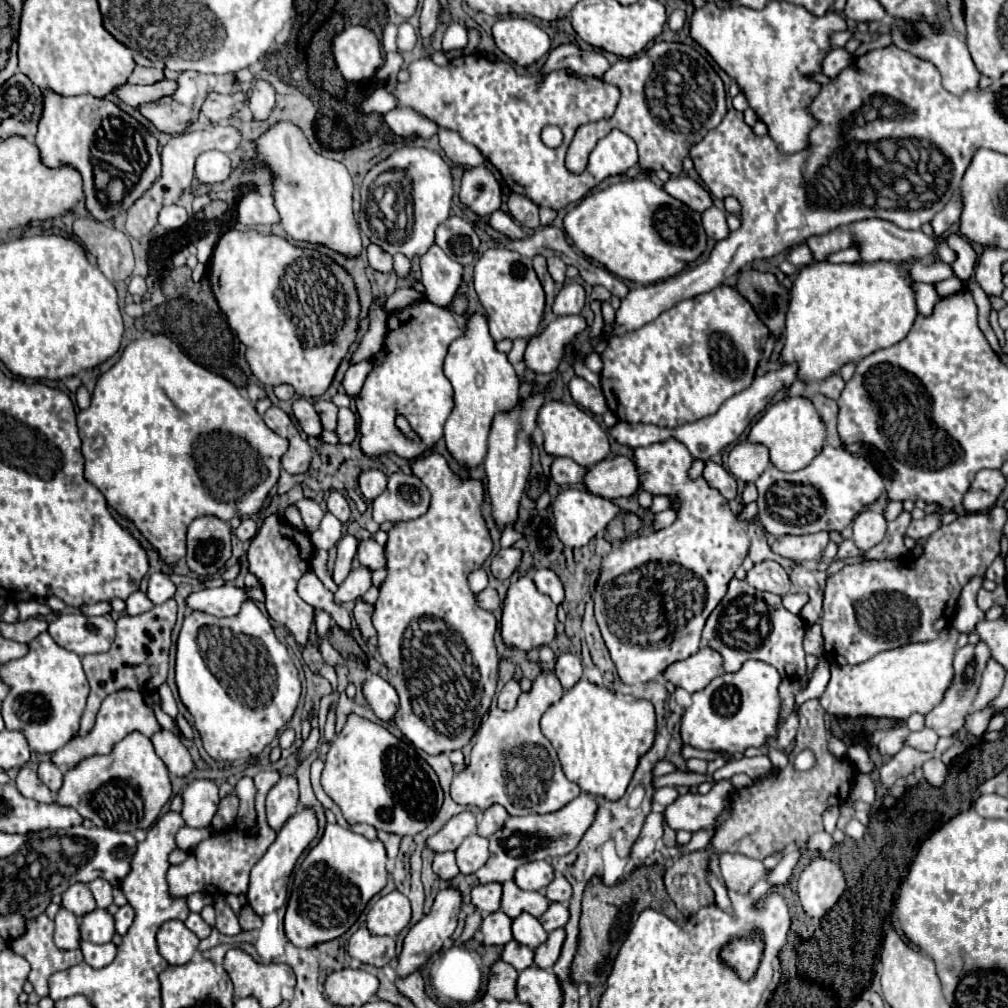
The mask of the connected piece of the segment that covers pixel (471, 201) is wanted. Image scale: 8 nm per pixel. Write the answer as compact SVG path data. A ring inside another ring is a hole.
M477 166L477 168L469 168L463 174L459 198L477 216L485 218L501 206L501 188L495 176L491 174L491 170Z

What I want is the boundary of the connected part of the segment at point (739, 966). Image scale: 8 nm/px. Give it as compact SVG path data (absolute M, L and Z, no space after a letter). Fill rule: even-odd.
M753 934L751 938L739 938L739 940L733 940L731 944L727 944L721 950L721 958L727 966L737 970L741 980L749 980L757 972L761 952L763 952L763 944L761 944L759 936Z

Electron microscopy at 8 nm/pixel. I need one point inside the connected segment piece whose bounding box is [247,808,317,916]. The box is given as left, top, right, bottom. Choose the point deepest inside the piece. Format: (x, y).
(267, 892)

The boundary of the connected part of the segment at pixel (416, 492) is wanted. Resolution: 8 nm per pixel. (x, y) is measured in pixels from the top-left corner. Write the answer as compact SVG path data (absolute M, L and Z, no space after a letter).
M397 472L397 474L391 474L389 476L389 484L387 484L387 490L377 496L373 500L373 520L377 524L383 524L383 522L407 522L407 520L415 520L419 516L423 516L429 508L429 490L427 486L415 478L413 474L403 474L403 472Z

